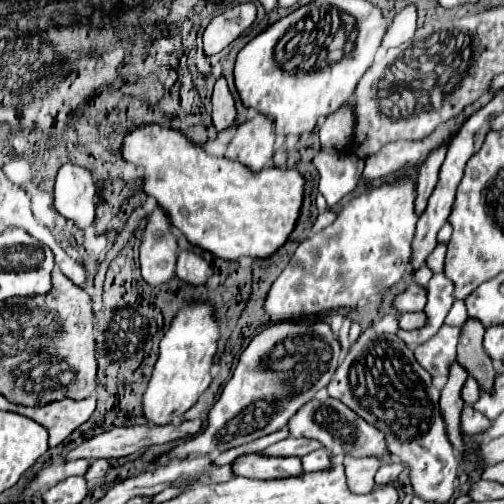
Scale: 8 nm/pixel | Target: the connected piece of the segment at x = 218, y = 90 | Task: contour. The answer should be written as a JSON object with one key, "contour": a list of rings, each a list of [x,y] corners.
{"contour":[[[220,77],[214,85],[214,93],[212,93],[212,119],[214,119],[214,127],[218,131],[228,129],[230,125],[234,125],[236,119],[236,107],[234,107],[234,99],[232,93],[224,81],[224,77]]]}

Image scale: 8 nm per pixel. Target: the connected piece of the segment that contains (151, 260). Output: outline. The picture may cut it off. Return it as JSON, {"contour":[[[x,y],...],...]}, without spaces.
{"contour":[[[156,207],[154,213],[148,217],[148,225],[144,229],[144,239],[140,247],[142,277],[150,287],[160,287],[174,277],[178,245],[168,229],[168,215],[164,215],[160,207]]]}

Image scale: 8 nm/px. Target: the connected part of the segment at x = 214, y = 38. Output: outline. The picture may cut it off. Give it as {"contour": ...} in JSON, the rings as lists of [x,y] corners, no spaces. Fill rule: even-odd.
{"contour":[[[242,3],[232,9],[226,9],[222,15],[214,17],[202,35],[202,49],[206,57],[220,53],[236,37],[240,37],[256,19],[254,3]]]}

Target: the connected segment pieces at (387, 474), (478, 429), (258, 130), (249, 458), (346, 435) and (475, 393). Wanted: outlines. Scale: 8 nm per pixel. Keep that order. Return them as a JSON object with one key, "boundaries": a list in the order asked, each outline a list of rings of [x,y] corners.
{"boundaries":[[[[384,463],[378,469],[376,475],[376,485],[386,485],[386,483],[394,483],[398,479],[398,473],[402,473],[404,465],[402,463]]],[[[464,407],[464,411],[462,411],[462,431],[466,435],[472,435],[474,437],[474,435],[486,431],[490,427],[490,423],[492,421],[486,419],[486,415],[474,411],[472,407]]],[[[258,113],[254,119],[238,127],[226,149],[226,157],[248,165],[252,171],[258,171],[272,159],[274,139],[274,119]]],[[[244,453],[230,467],[236,477],[250,479],[282,479],[302,473],[300,457],[266,457],[262,453]]],[[[332,397],[312,399],[306,405],[302,405],[296,411],[296,415],[290,417],[288,431],[292,437],[318,439],[332,455],[378,455],[380,459],[388,461],[384,435],[376,427],[370,427],[370,423],[358,417],[352,409],[348,409],[338,399]]],[[[466,379],[464,387],[462,387],[462,399],[466,405],[474,405],[480,399],[480,387],[476,383],[476,379]]]]}

